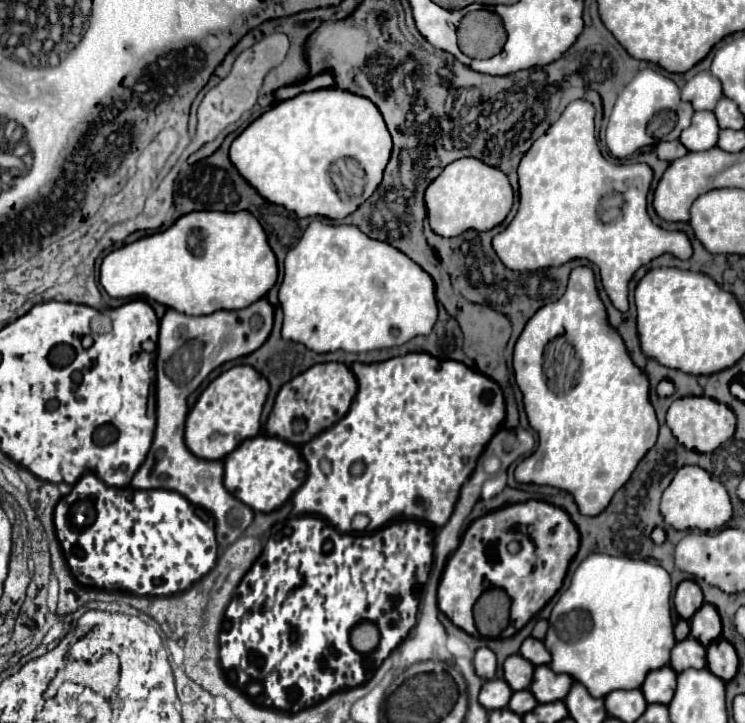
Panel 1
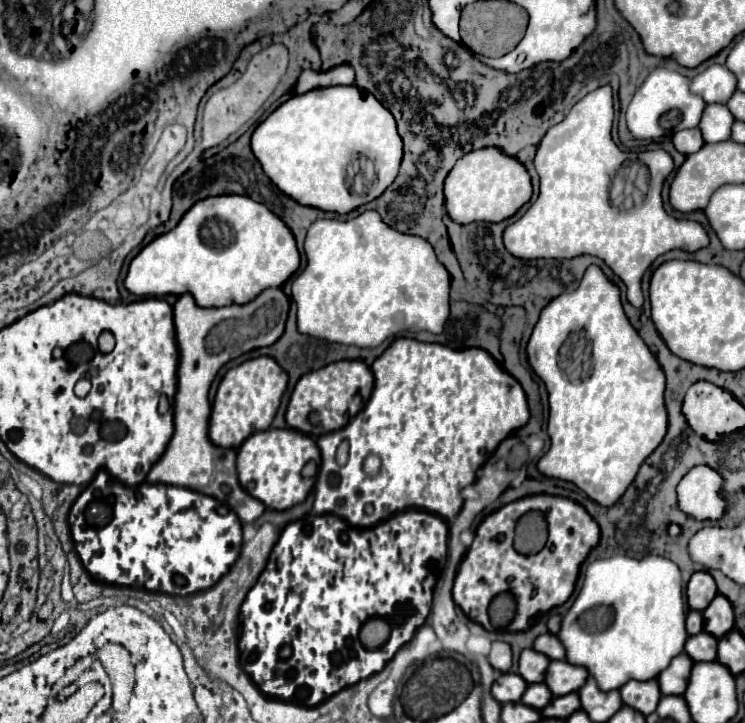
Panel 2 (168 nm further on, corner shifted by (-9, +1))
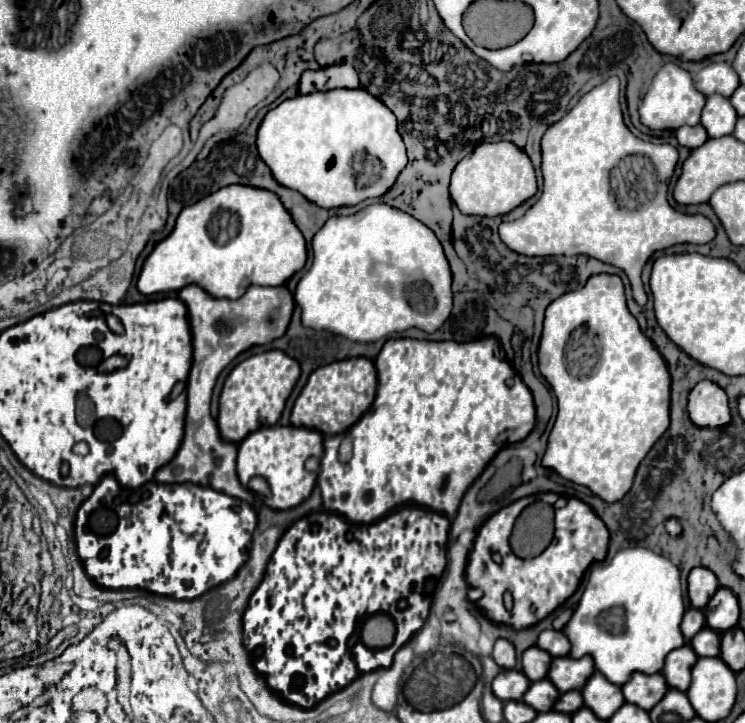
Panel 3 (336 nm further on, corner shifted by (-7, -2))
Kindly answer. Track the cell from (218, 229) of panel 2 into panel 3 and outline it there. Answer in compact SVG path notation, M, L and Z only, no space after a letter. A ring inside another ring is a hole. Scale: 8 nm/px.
M232 184L202 198L198 204L186 206L168 238L156 244L152 254L144 260L136 288L150 296L156 292L178 292L188 284L198 284L214 298L238 300L244 296L244 282L248 286L280 286L306 264L306 242L292 216L286 212L276 194L260 188Z

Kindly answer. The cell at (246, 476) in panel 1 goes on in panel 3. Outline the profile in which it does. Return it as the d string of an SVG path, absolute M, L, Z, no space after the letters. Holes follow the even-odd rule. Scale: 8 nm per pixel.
M266 426L252 434L248 434L238 444L238 478L246 486L252 476L262 476L268 480L270 496L262 498L266 506L274 510L288 510L304 502L314 484L316 484L316 472L308 472L304 468L306 460L310 456L320 458L322 456L322 434L318 430L310 428L296 428L296 426Z

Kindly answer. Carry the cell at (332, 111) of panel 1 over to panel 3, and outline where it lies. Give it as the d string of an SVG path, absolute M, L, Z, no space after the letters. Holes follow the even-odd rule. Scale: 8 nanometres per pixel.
M328 90L328 92L312 92L312 94L298 94L296 98L284 100L280 106L270 110L260 128L256 138L258 152L262 160L268 164L268 168L274 172L274 178L278 184L300 192L310 202L314 202L320 208L338 208L338 206L354 206L368 198L378 198L386 194L392 184L396 182L396 176L406 166L406 148L396 128L396 116L374 96L370 96L366 90ZM356 156L364 156L368 162L380 162L376 166L368 166L368 162L358 162L358 178L354 172L354 160ZM374 170L370 176L370 184L366 180L366 188L362 186L360 178L362 172Z

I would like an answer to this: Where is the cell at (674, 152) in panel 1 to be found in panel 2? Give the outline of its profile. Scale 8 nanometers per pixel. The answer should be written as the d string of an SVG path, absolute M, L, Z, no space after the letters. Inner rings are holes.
M698 127L694 129L682 129L678 131L674 137L672 137L676 149L684 155L690 155L690 153L696 153L702 145L704 145L704 139L702 139L702 133Z

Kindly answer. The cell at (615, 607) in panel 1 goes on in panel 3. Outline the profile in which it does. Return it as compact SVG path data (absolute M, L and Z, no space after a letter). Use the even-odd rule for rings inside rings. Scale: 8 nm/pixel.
M646 548L620 550L610 564L596 564L586 590L564 632L570 640L570 658L592 656L594 666L612 684L626 684L634 672L662 670L666 656L686 644L680 632L684 598L680 570L668 558Z

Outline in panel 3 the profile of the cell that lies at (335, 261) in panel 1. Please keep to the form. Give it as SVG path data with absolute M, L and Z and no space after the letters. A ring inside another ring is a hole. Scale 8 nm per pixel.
M370 204L352 216L332 216L312 238L314 262L300 278L294 300L302 308L302 326L334 332L348 340L368 344L384 336L420 328L436 332L452 312L452 272L442 244L430 228L388 204Z

